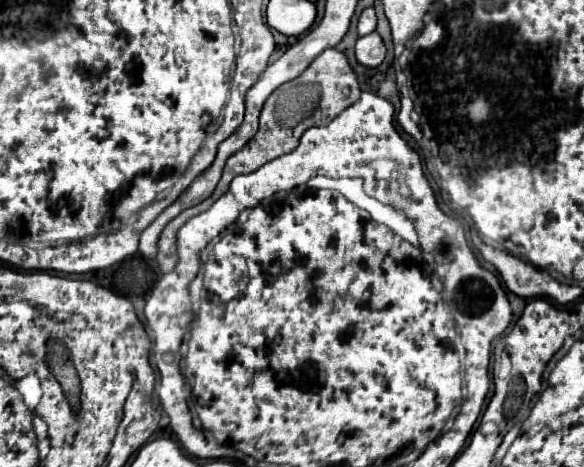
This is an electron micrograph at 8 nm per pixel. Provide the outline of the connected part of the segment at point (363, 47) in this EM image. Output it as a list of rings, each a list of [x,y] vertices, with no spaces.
[[[377,32],[361,36],[355,44],[355,58],[359,64],[367,66],[367,68],[375,68],[383,62],[385,58],[385,44],[381,40],[381,36]]]

